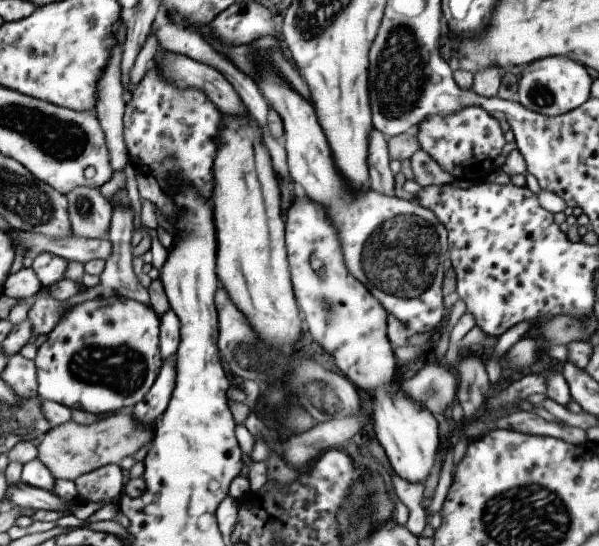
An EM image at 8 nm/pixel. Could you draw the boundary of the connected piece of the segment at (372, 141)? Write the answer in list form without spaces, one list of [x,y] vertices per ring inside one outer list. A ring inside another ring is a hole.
[[[373,128],[373,131],[369,131],[367,150],[369,186],[373,191],[381,192],[387,197],[393,197],[394,176],[389,170],[389,162],[386,137]]]

